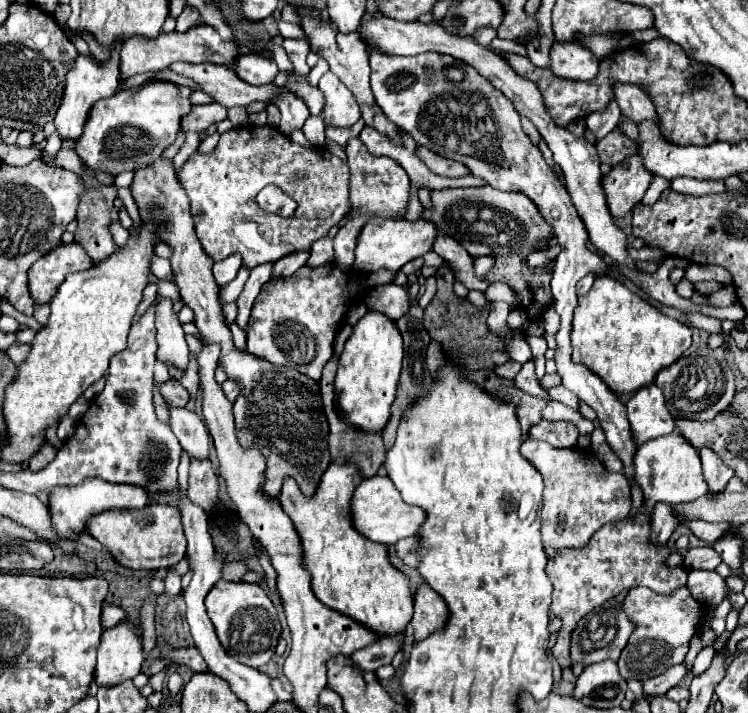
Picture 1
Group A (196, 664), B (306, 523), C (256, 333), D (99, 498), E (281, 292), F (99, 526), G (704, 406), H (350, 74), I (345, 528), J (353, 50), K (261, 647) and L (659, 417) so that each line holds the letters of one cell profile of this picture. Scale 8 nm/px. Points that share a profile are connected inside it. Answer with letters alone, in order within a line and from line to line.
A
B I
C E
D
F
G
H J
K
L

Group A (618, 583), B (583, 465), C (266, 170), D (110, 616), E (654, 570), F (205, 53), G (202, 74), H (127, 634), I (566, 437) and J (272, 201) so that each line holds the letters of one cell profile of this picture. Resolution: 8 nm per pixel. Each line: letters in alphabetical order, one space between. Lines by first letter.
A E
B
C
D
F
G
H
I
J

